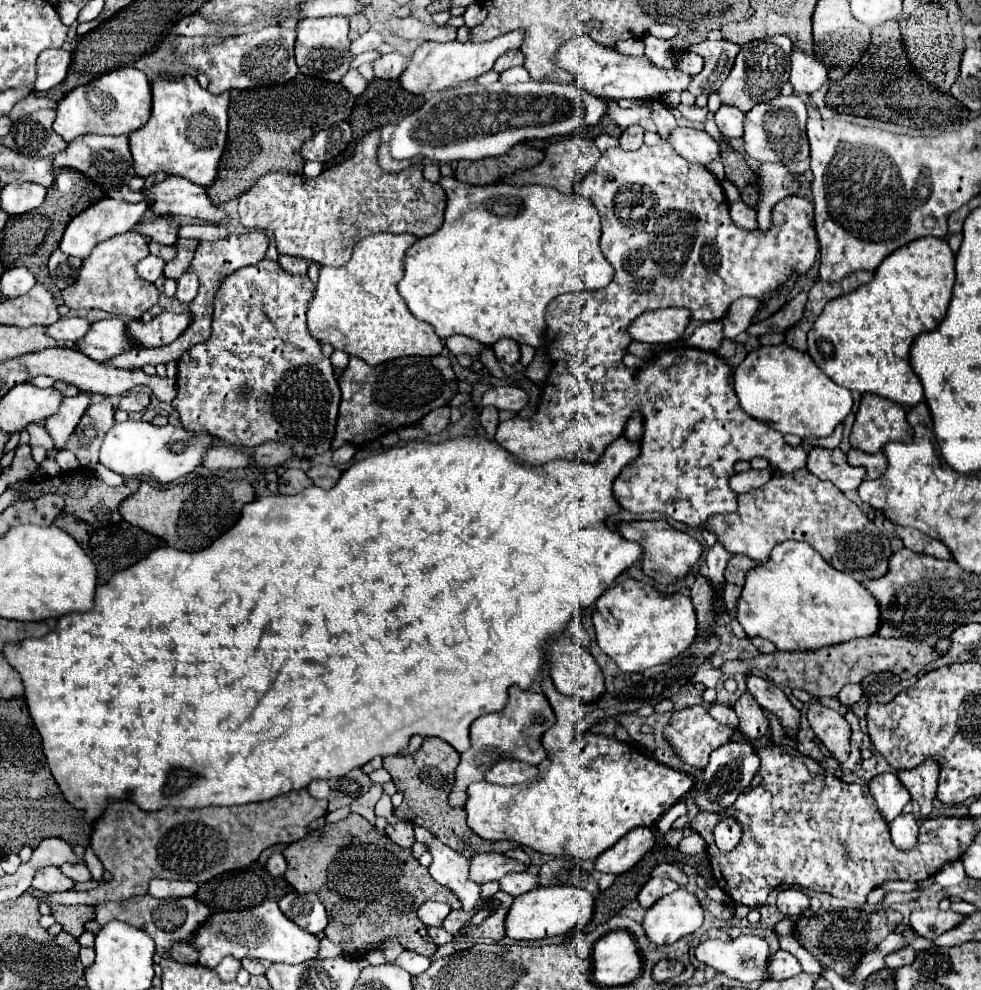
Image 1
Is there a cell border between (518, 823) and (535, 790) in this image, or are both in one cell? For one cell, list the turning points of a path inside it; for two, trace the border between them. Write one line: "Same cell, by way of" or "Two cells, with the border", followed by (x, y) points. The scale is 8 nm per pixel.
Same cell, by way of (522, 823)

